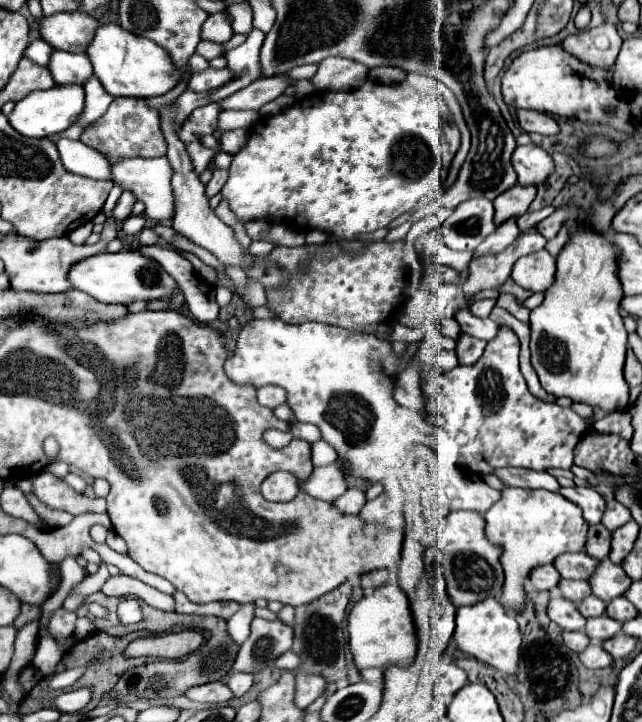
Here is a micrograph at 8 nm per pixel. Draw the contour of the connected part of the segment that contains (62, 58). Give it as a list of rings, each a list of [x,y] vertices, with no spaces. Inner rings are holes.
[[[54,50],[48,62],[48,70],[56,84],[64,84],[64,82],[84,84],[86,78],[92,74],[92,64],[88,62],[86,54]]]

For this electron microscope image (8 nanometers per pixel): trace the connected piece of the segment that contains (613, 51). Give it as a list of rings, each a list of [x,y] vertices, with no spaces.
[[[602,22],[596,28],[580,30],[564,40],[564,50],[578,56],[582,62],[592,66],[612,66],[620,50],[622,38],[616,30],[616,24]]]

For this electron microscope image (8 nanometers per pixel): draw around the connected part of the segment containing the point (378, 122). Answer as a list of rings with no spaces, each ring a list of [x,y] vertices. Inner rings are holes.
[[[366,82],[350,92],[314,92],[300,98],[286,112],[262,118],[250,130],[246,146],[232,160],[222,198],[228,200],[230,210],[238,218],[282,218],[304,230],[324,230],[338,240],[354,240],[360,234],[386,228],[394,218],[408,210],[413,214],[429,209],[430,215],[421,218],[427,232],[418,236],[414,243],[411,239],[407,242],[415,248],[418,256],[422,256],[423,260],[419,258],[421,263],[440,265],[440,248],[452,250],[444,244],[440,226],[455,209],[446,211],[439,199],[447,191],[442,190],[442,186],[452,158],[460,148],[460,132],[452,122],[452,114],[442,96],[418,96],[406,88],[410,86],[404,82]]]

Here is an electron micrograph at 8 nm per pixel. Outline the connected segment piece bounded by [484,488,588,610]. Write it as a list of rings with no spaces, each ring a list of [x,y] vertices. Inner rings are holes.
[[[504,488],[502,498],[492,504],[486,512],[486,538],[502,548],[500,564],[506,574],[504,594],[500,602],[508,610],[520,610],[524,606],[524,578],[532,568],[550,564],[558,554],[580,552],[586,542],[586,522],[582,510],[568,502],[560,492],[550,490],[526,490],[526,488]]]

